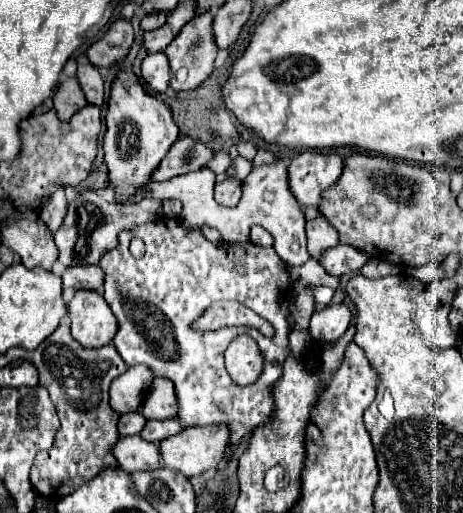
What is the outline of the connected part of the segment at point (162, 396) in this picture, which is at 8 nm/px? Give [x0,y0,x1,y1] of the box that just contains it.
[138,378,176,420]

